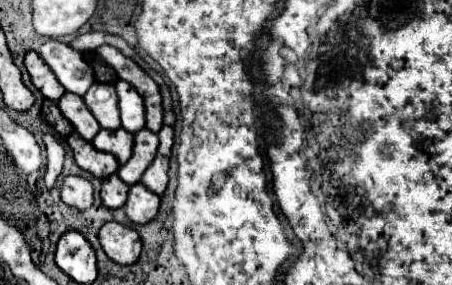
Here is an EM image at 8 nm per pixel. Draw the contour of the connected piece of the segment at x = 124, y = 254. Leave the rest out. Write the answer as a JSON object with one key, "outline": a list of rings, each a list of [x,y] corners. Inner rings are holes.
{"outline":[[[112,221],[106,223],[100,233],[98,233],[100,245],[106,251],[106,255],[116,261],[118,265],[132,265],[136,263],[140,251],[142,251],[142,241],[136,231]]]}

